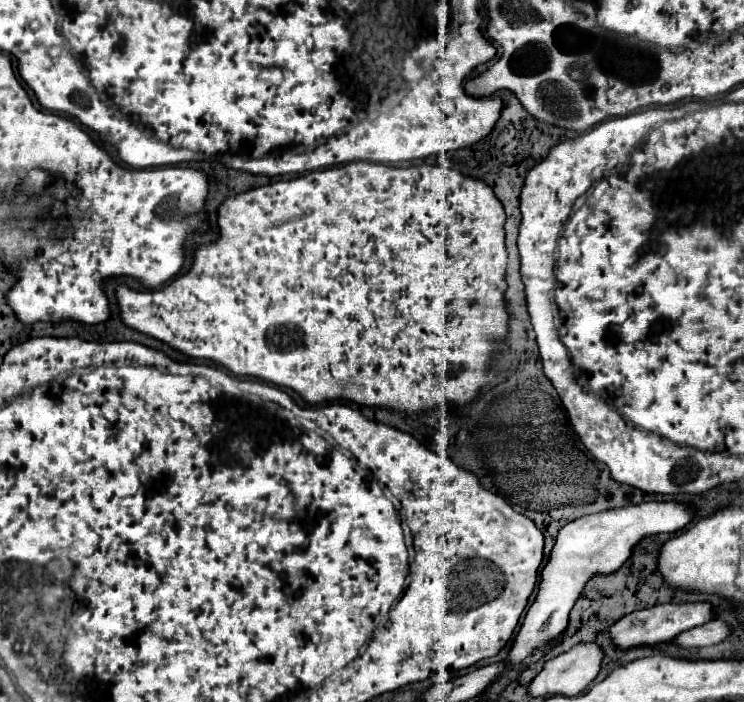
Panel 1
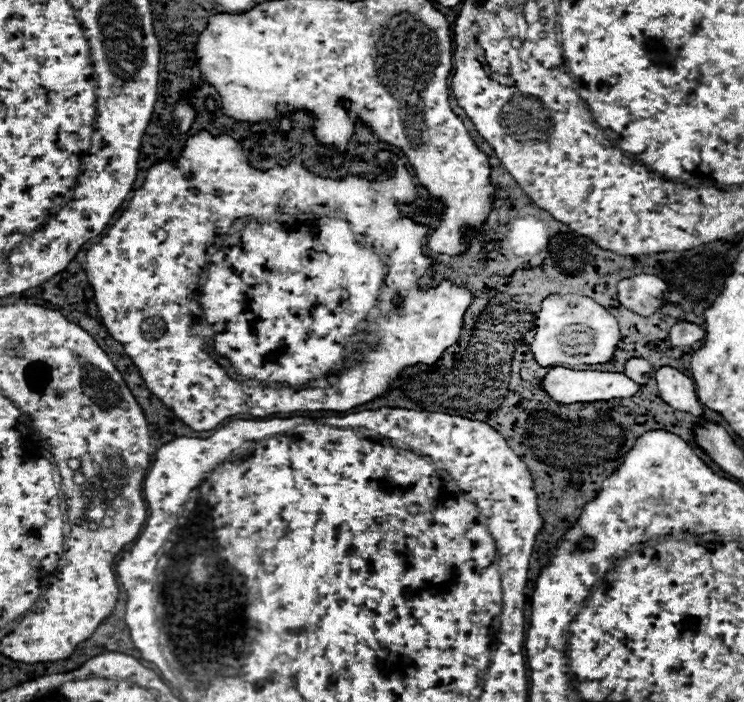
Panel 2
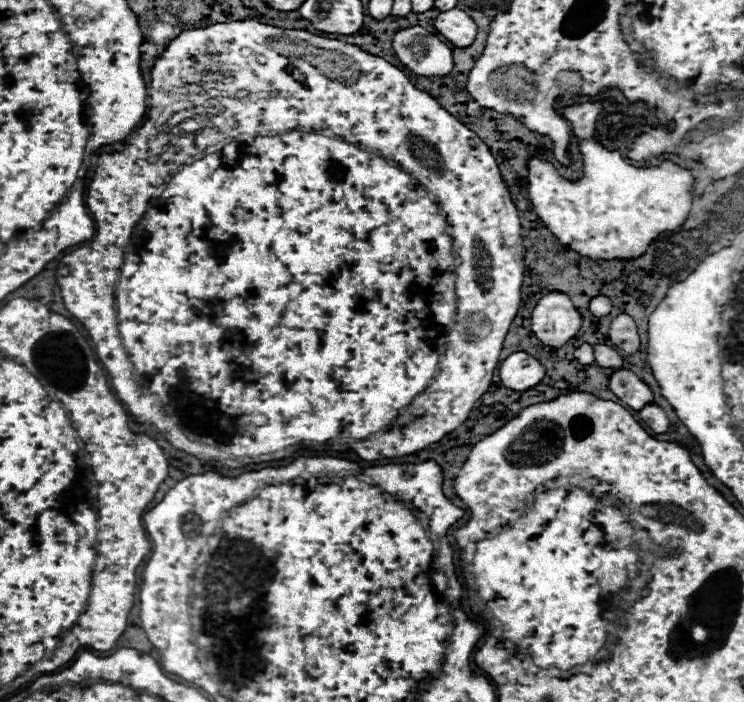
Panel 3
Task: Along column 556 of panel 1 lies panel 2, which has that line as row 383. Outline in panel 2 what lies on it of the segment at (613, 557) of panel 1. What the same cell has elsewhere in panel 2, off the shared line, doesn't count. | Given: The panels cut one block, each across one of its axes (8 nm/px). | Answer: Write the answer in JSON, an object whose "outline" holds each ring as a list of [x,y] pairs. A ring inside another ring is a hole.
{"outline":[[[550,368],[548,374],[540,380],[540,388],[558,404],[576,404],[576,402],[598,402],[610,398],[628,398],[640,388],[636,382],[618,372],[590,372],[590,370],[570,370],[570,368]]]}

